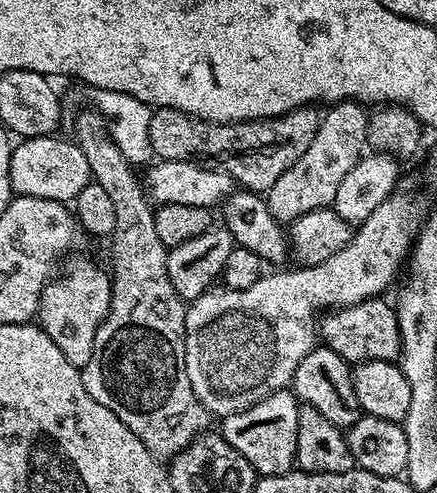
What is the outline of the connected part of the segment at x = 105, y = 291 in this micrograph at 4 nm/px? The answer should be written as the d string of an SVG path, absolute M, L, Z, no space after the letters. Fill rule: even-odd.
M72 257L64 262L65 270L63 265L41 293L36 320L51 343L55 343L55 347L67 355L67 363L80 367L87 363L87 359L91 359L95 331L99 331L103 319L109 314L113 283L110 274L106 270L104 273L91 258Z

